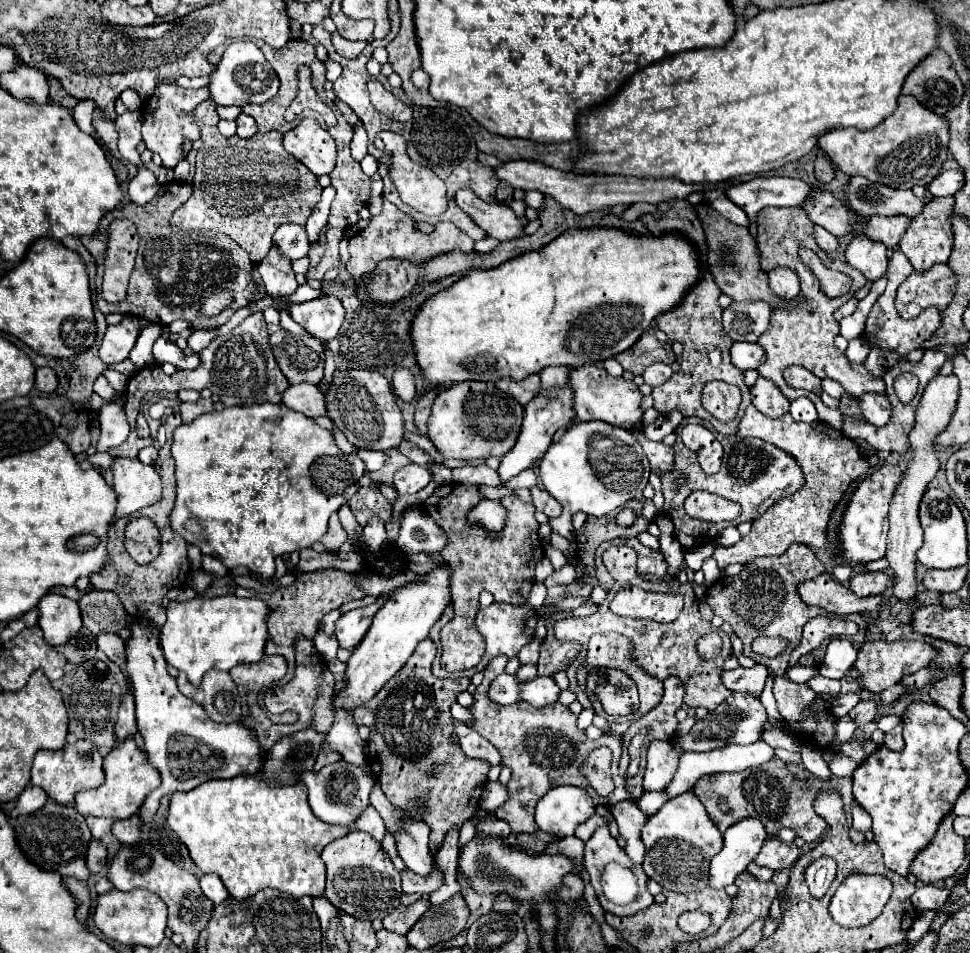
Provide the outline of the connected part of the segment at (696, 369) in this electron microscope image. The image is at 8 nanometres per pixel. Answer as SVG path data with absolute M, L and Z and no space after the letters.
M708 270L704 272L704 278L700 280L700 284L696 284L696 288L692 288L692 292L688 292L688 296L684 298L684 304L680 304L680 308L666 312L664 316L656 318L656 328L666 332L670 336L670 342L680 342L684 346L682 352L682 362L680 362L680 372L672 374L672 378L668 382L664 382L662 386L656 386L652 390L652 398L654 398L654 408L662 414L670 412L670 410L680 410L684 417L696 416L707 420L720 432L720 434L736 434L736 430L732 432L732 424L724 424L707 412L701 404L701 392L706 382L712 380L722 380L728 384L736 384L742 392L742 402L738 408L738 414L732 422L738 422L740 416L744 414L746 406L750 404L750 390L744 384L744 376L740 370L732 368L730 364L730 346L734 344L734 340L724 332L722 328L722 308L718 304L718 296L720 296L720 288L716 286L712 274L708 274Z

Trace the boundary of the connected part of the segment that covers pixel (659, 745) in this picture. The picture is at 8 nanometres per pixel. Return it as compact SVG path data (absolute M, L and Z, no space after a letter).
M654 740L648 746L646 770L644 770L644 790L664 790L678 768L678 758L682 750L678 740Z

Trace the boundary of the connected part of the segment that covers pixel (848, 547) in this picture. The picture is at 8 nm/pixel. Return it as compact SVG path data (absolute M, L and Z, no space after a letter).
M884 464L882 468L868 474L854 490L842 524L838 528L840 558L846 564L868 564L880 560L886 554L886 532L888 532L888 504L892 500L892 490L896 490L896 480L900 480L900 468L896 464Z

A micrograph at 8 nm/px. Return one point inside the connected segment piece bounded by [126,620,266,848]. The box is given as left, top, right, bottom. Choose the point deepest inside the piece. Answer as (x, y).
(188, 749)

